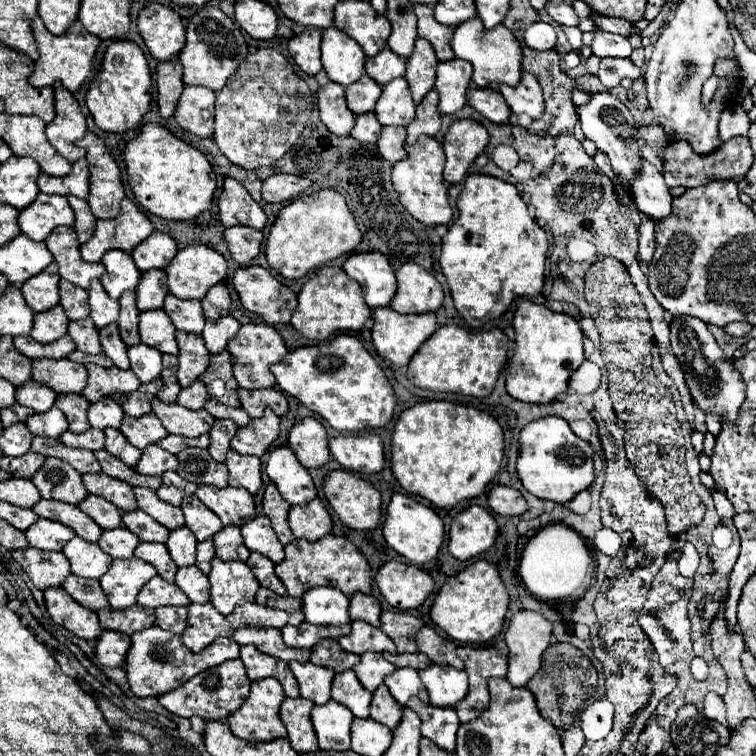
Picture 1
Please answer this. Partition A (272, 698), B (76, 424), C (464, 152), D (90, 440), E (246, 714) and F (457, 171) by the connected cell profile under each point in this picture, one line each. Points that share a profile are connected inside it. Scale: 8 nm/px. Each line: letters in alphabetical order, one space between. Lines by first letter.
A E
B
C F
D

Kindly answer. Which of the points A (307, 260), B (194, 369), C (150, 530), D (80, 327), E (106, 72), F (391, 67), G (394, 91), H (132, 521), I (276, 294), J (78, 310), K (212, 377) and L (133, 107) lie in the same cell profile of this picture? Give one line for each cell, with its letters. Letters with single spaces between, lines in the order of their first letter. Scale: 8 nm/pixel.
A
B
C H
D
E L
F
G
I
J
K

